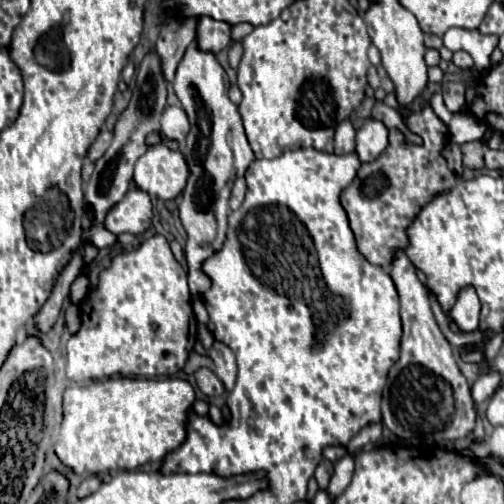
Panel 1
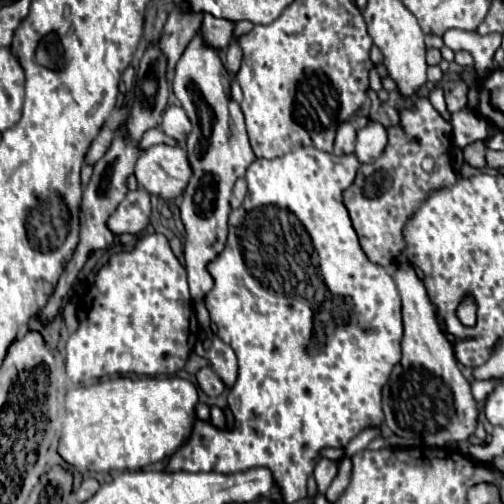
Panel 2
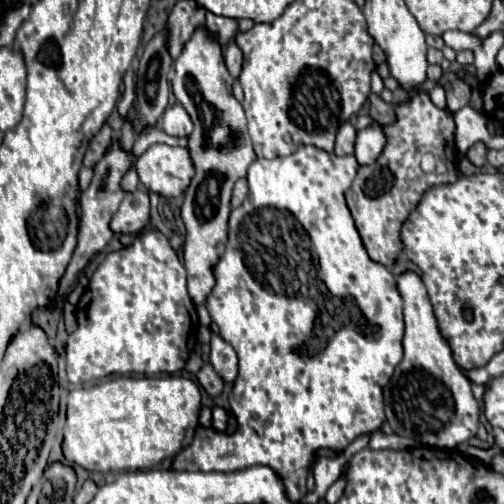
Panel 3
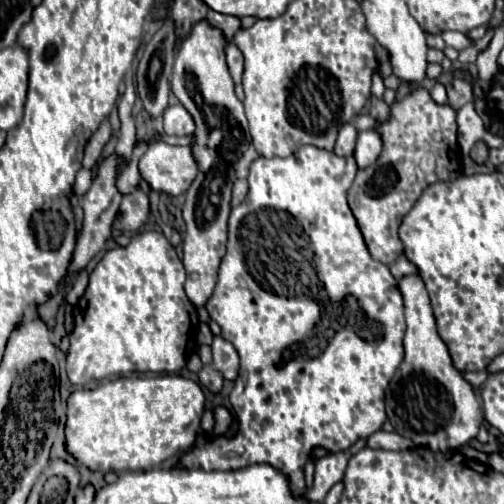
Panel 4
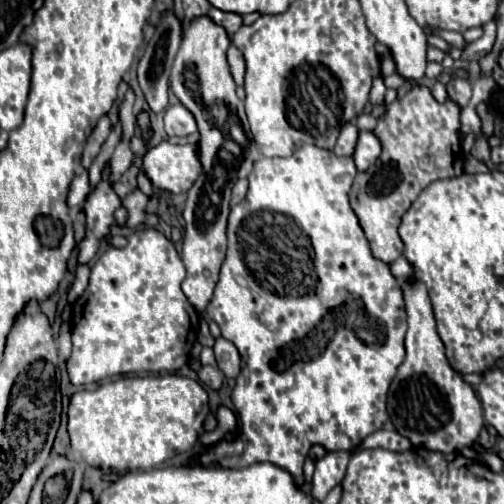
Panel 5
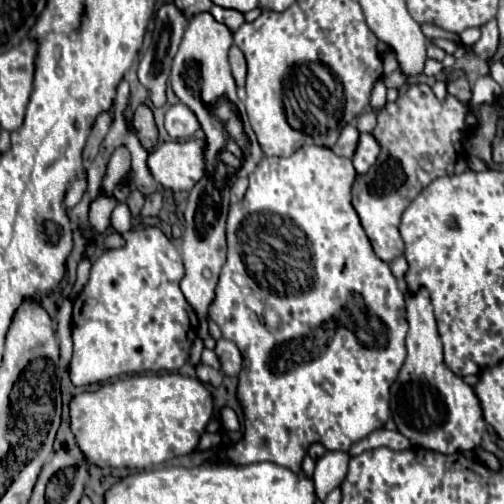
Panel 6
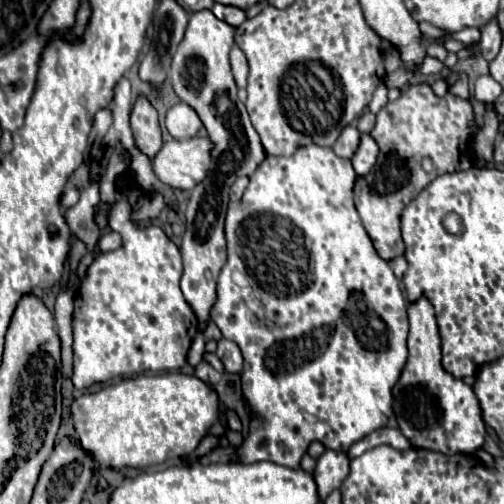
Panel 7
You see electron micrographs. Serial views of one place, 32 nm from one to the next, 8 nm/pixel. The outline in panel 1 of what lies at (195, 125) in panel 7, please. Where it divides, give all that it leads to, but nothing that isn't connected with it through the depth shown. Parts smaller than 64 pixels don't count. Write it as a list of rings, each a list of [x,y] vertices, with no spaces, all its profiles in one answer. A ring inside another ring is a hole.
[[[166,106],[162,112],[162,132],[166,138],[176,140],[176,142],[184,142],[186,134],[190,130],[188,124],[188,116],[180,106]],[[184,128],[184,130],[180,130]]]

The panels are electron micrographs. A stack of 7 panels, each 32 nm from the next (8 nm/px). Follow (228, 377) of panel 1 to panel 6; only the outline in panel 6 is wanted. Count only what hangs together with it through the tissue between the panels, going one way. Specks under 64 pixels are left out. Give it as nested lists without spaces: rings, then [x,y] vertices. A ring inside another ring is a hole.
[[[220,338],[218,342],[216,342],[216,356],[220,358],[220,362],[222,362],[222,370],[224,370],[224,374],[228,374],[228,376],[238,376],[238,372],[240,372],[240,368],[242,368],[242,354],[240,354],[240,350],[238,350],[238,346],[234,344],[234,342],[230,342],[230,340],[226,340],[226,338]]]

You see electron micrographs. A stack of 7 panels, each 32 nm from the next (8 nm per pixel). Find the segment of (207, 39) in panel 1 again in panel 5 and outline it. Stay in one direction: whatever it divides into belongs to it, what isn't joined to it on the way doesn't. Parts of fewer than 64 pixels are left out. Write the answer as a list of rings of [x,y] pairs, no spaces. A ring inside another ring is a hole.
[[[210,8],[208,10],[208,16],[212,20],[216,20],[216,24],[224,26],[230,36],[242,26],[242,16],[240,14],[234,14],[234,12],[224,12],[224,10],[218,10],[218,8]]]

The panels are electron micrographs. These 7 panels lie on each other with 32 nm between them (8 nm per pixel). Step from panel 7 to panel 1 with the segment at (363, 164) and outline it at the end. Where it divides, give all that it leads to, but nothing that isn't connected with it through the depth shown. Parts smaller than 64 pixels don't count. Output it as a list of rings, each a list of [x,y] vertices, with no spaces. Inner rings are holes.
[[[368,118],[356,132],[356,154],[362,162],[376,160],[388,146],[388,130],[382,122]]]

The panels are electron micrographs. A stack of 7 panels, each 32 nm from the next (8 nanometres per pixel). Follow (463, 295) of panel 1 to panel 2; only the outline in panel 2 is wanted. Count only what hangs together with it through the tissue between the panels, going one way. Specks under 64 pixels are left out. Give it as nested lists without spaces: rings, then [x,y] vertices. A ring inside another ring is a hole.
[[[464,298],[464,302],[460,304],[458,308],[458,316],[460,316],[460,322],[466,324],[466,326],[472,326],[476,322],[476,306],[472,304],[472,298]]]

